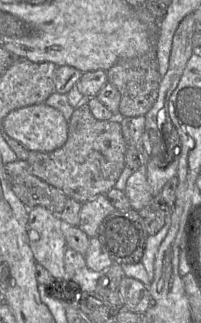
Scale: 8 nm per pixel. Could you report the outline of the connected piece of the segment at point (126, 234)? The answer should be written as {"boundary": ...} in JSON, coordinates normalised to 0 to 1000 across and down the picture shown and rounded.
{"boundary":[[[667,647],[567,650],[517,675],[483,724],[562,811],[587,817],[697,814],[731,734],[706,675]]]}

